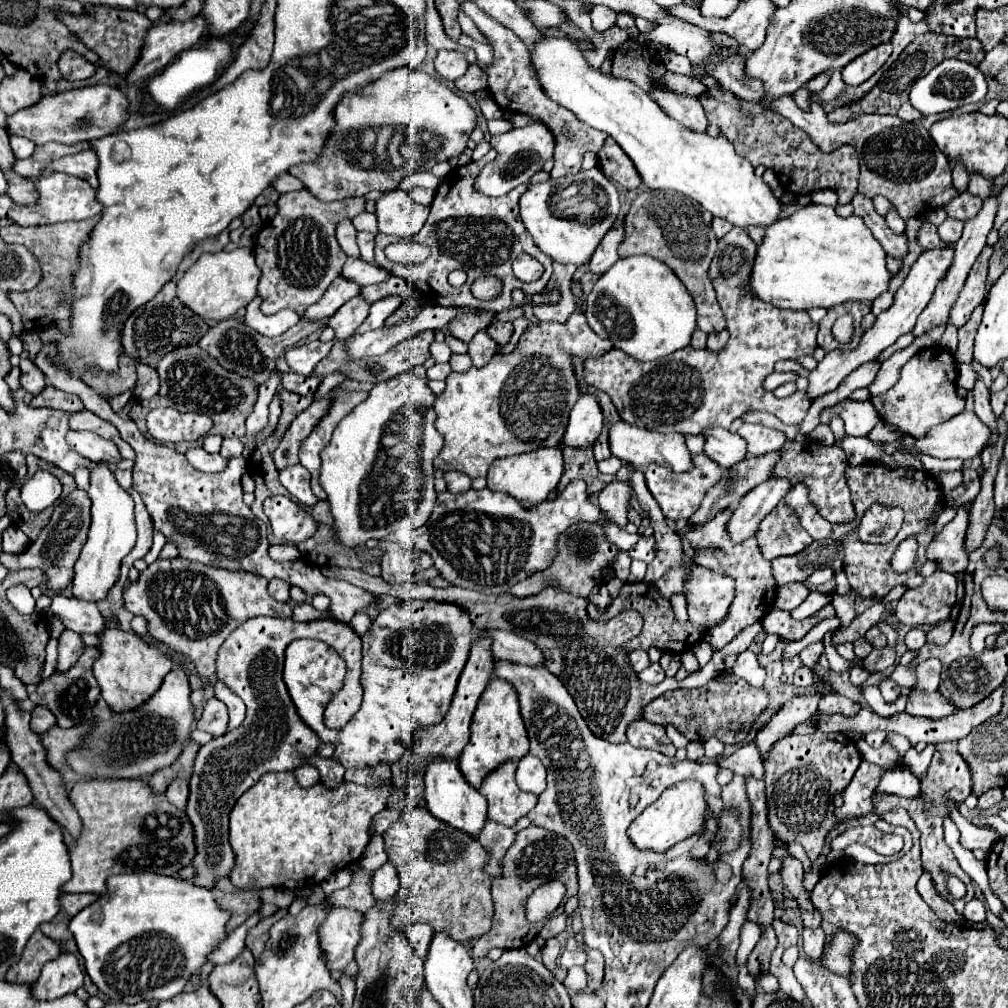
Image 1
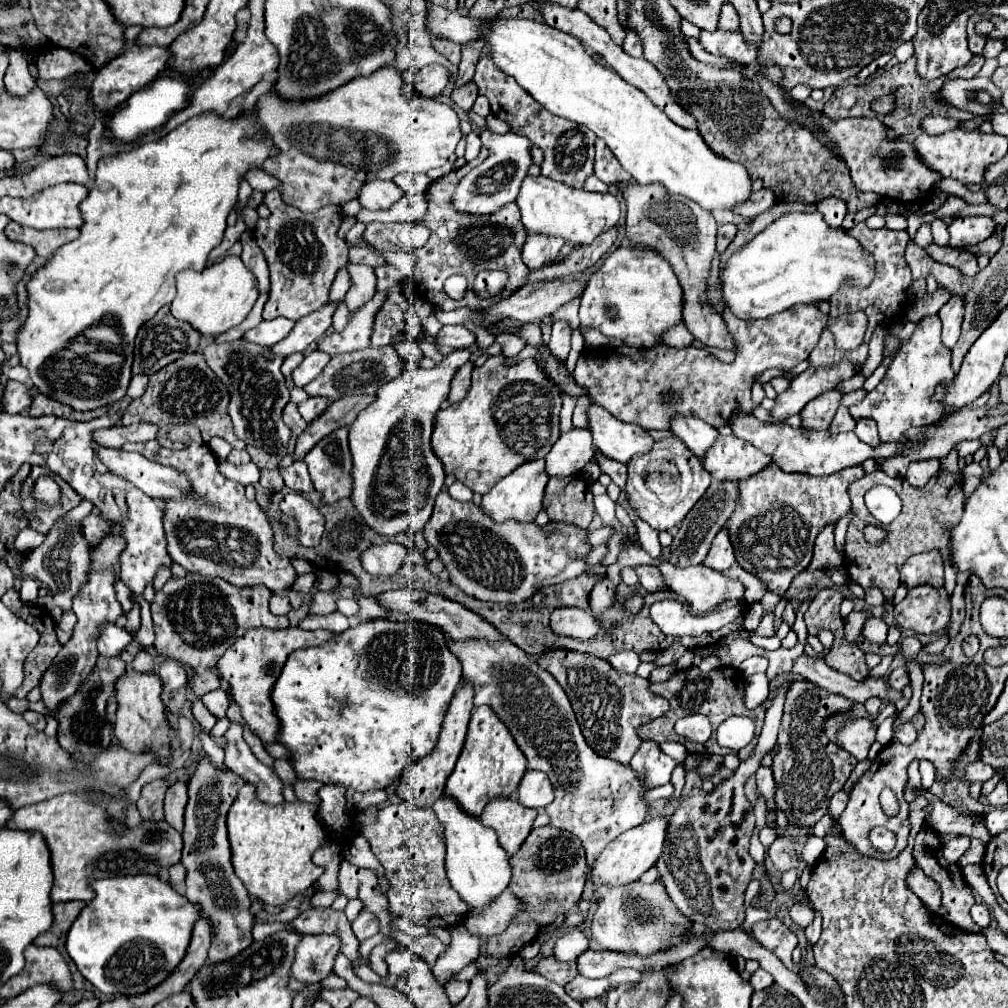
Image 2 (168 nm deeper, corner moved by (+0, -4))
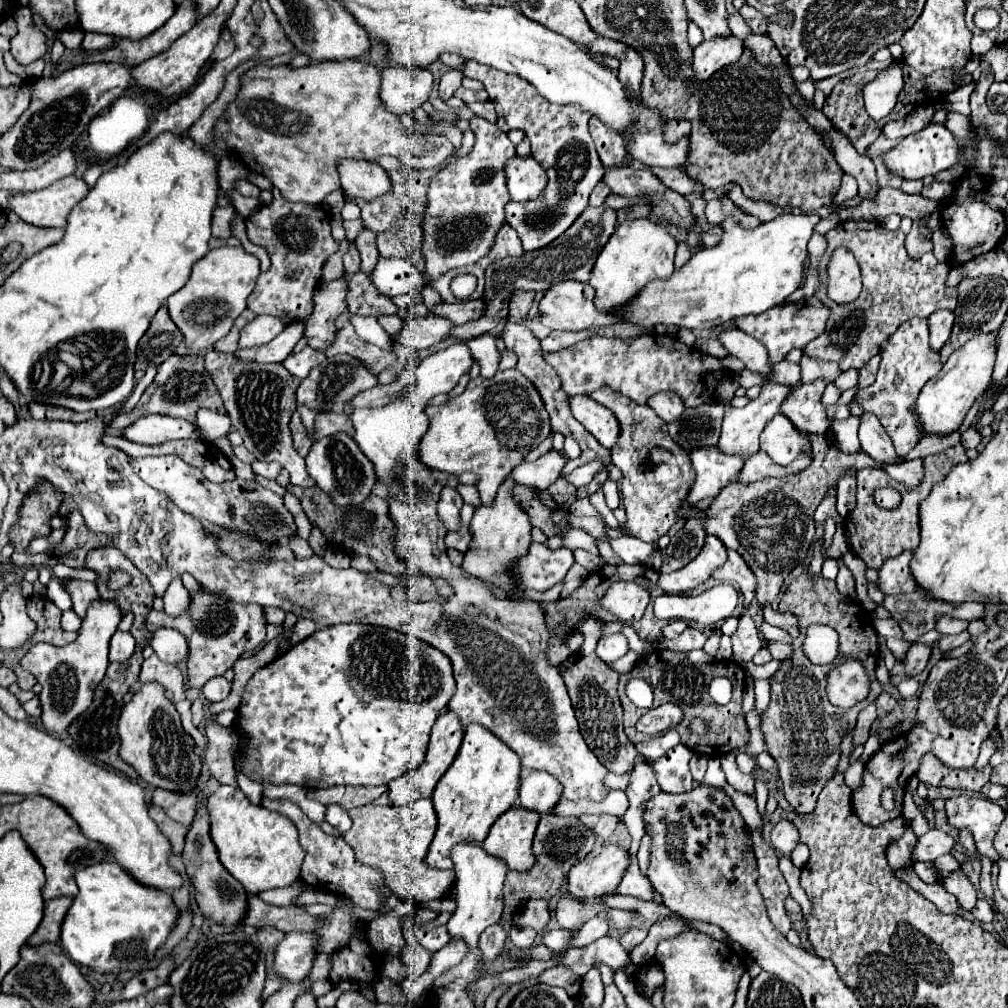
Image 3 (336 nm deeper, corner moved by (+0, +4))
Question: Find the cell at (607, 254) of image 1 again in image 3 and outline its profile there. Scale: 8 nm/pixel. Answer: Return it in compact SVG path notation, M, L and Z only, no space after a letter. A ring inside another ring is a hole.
M476 299L476 301L458 301L458 303L438 303L436 307L430 309L430 313L434 317L444 317L448 321L452 321L454 325L462 325L474 319L480 319L484 313L484 301Z

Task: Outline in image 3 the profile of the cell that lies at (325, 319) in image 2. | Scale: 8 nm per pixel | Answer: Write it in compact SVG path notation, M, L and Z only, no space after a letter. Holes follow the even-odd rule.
M294 323L292 327L286 327L276 339L262 347L252 347L252 349L238 349L236 359L240 361L254 361L254 363L282 363L302 337L304 325Z

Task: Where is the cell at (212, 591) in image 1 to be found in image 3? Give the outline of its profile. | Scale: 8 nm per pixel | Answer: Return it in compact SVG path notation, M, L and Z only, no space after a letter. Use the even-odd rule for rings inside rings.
M198 591L192 595L192 605L186 615L180 617L168 617L164 611L150 611L146 619L146 629L154 633L158 627L172 627L186 635L190 657L188 657L188 683L190 687L204 687L204 683L212 677L224 675L226 669L230 669L240 655L254 651L258 645L264 643L266 637L266 619L264 609L260 605L238 605L218 595L208 595L204 591Z

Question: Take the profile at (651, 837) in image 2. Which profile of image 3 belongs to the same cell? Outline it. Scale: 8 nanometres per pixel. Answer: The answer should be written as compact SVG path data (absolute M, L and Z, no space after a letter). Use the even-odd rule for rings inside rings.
M596 845L592 855L574 865L566 877L568 893L578 901L594 901L612 893L630 865L630 857L616 845Z

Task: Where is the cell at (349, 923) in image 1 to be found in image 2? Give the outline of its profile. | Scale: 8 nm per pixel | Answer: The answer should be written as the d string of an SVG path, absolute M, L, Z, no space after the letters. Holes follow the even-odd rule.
M304 935L296 947L296 961L292 965L294 979L316 983L332 973L334 959L340 953L340 939L336 935Z

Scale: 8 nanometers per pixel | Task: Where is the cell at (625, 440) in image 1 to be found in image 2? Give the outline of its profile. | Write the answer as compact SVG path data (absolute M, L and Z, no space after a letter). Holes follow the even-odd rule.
M592 405L588 409L588 427L592 431L596 449L620 463L628 463L628 459L634 455L648 453L654 443L648 431L638 425L618 421L600 405Z

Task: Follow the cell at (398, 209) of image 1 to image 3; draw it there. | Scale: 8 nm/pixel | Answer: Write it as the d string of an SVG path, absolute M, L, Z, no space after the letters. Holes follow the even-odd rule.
M340 159L338 175L340 175L342 189L352 197L374 199L390 189L388 175L378 163Z

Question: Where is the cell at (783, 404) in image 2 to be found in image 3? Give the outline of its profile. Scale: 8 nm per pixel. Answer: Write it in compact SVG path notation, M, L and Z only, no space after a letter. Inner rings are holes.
M764 383L762 393L754 401L750 401L746 407L742 407L742 409L728 407L728 411L724 413L724 423L722 423L722 435L720 435L720 441L718 441L718 449L726 455L740 455L740 457L746 457L746 459L752 457L754 453L758 453L760 431L764 429L764 425L776 413L780 413L780 405L788 397L790 391L792 391L792 387L786 387L786 385L780 385L780 383Z

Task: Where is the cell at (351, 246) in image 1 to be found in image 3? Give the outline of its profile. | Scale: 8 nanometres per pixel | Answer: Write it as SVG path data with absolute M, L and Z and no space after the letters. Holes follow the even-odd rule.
M365 228L363 232L355 239L356 247L360 251L362 257L362 271L370 273L376 267L376 261L379 258L379 251L376 245L377 234L369 228Z

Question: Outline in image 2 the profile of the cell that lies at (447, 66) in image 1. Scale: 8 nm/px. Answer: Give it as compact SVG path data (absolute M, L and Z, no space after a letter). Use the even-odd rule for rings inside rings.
M428 65L414 73L414 81L410 89L424 97L436 97L448 85L448 81L450 81L450 73L446 67Z

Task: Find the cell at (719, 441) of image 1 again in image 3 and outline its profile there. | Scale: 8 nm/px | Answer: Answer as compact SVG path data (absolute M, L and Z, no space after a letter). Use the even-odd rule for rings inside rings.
M660 393L660 395L652 395L652 399L648 399L646 403L648 407L652 407L656 411L656 415L660 415L666 423L678 419L684 411L684 401L680 399L680 395L676 393Z

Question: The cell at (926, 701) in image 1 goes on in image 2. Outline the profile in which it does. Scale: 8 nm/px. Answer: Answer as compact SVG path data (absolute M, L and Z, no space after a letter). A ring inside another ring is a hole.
M800 657L794 665L794 673L804 675L808 681L812 681L814 685L832 691L832 693L840 693L852 701L864 703L868 697L878 695L880 699L888 699L888 701L902 701L904 693L902 691L894 691L890 689L882 679L868 679L864 683L854 681L852 677L848 677L846 673L834 671L832 667L828 667L824 663L824 659L814 659L814 657Z

